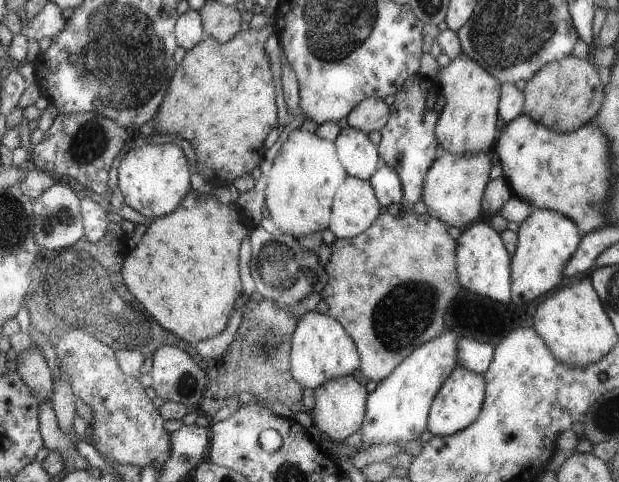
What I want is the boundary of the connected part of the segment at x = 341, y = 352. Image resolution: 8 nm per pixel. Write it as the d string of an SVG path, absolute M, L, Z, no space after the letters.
M311 310L297 318L293 335L290 336L289 366L294 381L302 389L314 391L328 380L352 375L361 367L361 362L360 354L344 326L329 315Z

